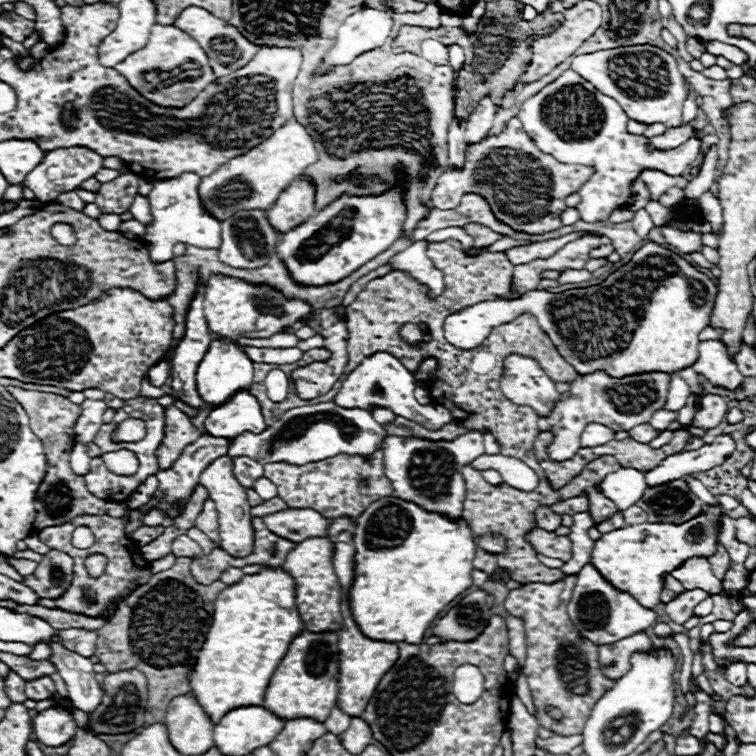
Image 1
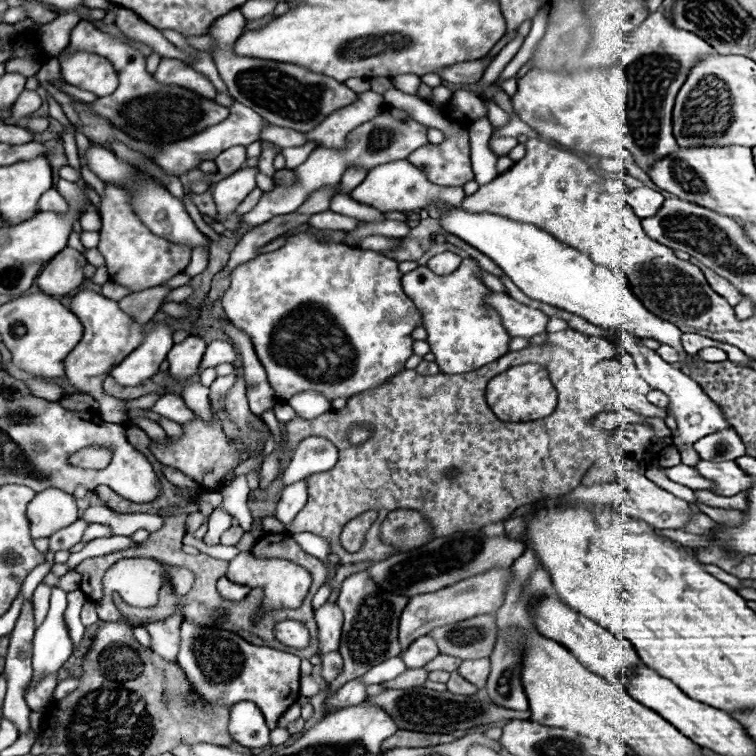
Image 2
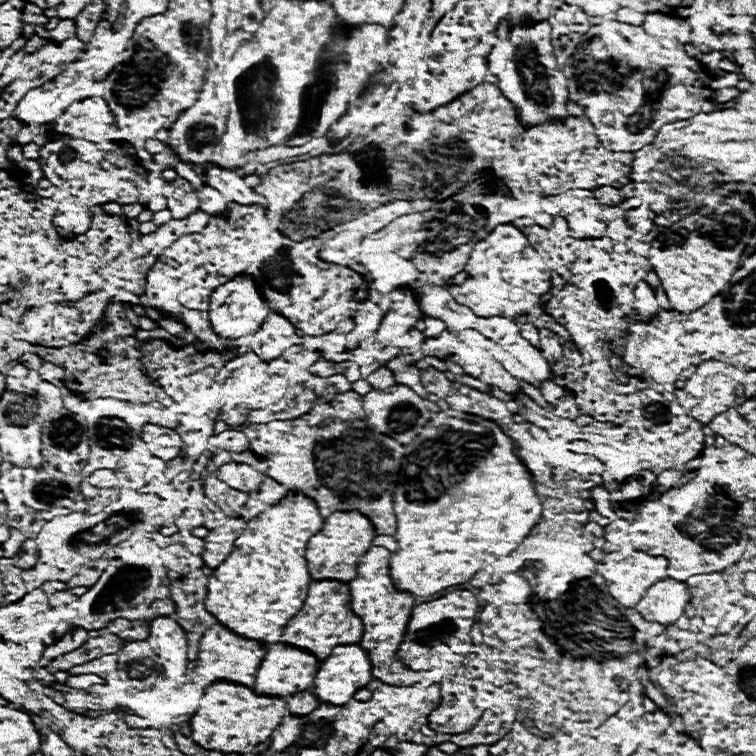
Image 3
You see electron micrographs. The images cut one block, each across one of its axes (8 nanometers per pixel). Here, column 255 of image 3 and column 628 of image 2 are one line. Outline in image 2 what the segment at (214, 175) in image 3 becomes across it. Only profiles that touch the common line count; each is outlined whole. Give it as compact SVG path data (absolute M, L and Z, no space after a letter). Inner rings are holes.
M640 186L640 188L634 188L626 194L626 202L634 208L634 212L640 218L648 218L648 214L656 212L664 204L664 196L656 190Z

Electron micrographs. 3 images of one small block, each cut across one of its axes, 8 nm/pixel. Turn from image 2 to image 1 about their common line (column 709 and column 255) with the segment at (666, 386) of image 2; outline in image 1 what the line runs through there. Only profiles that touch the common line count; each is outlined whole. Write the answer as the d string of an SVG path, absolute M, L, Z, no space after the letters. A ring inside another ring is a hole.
M240 390L228 402L216 406L208 414L204 428L212 436L236 438L242 432L264 432L266 422L262 416L260 402L248 390Z

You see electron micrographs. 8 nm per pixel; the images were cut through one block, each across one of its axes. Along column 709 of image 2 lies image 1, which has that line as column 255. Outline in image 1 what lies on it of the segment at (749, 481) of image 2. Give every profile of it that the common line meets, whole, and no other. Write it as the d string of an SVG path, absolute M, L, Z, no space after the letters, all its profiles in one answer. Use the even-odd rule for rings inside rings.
M238 456L238 458L232 458L234 462L234 474L236 474L236 480L244 486L244 488L252 488L254 480L258 480L260 476L264 476L264 468L260 462L248 458L248 456Z

